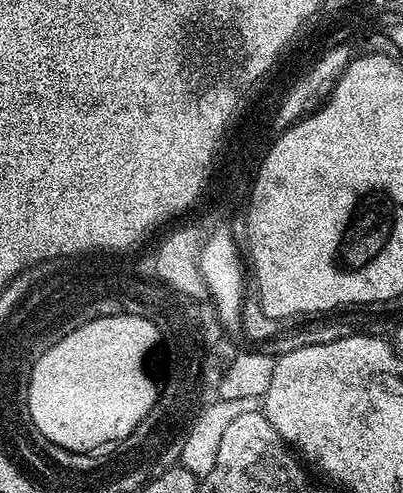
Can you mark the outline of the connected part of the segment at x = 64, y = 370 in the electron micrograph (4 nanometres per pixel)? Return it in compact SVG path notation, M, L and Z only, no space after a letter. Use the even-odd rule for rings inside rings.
M117 314L87 321L51 345L38 357L29 377L31 417L47 441L67 451L93 453L127 438L157 400L159 387L145 372L145 358L158 343L158 329L150 320L142 316Z

